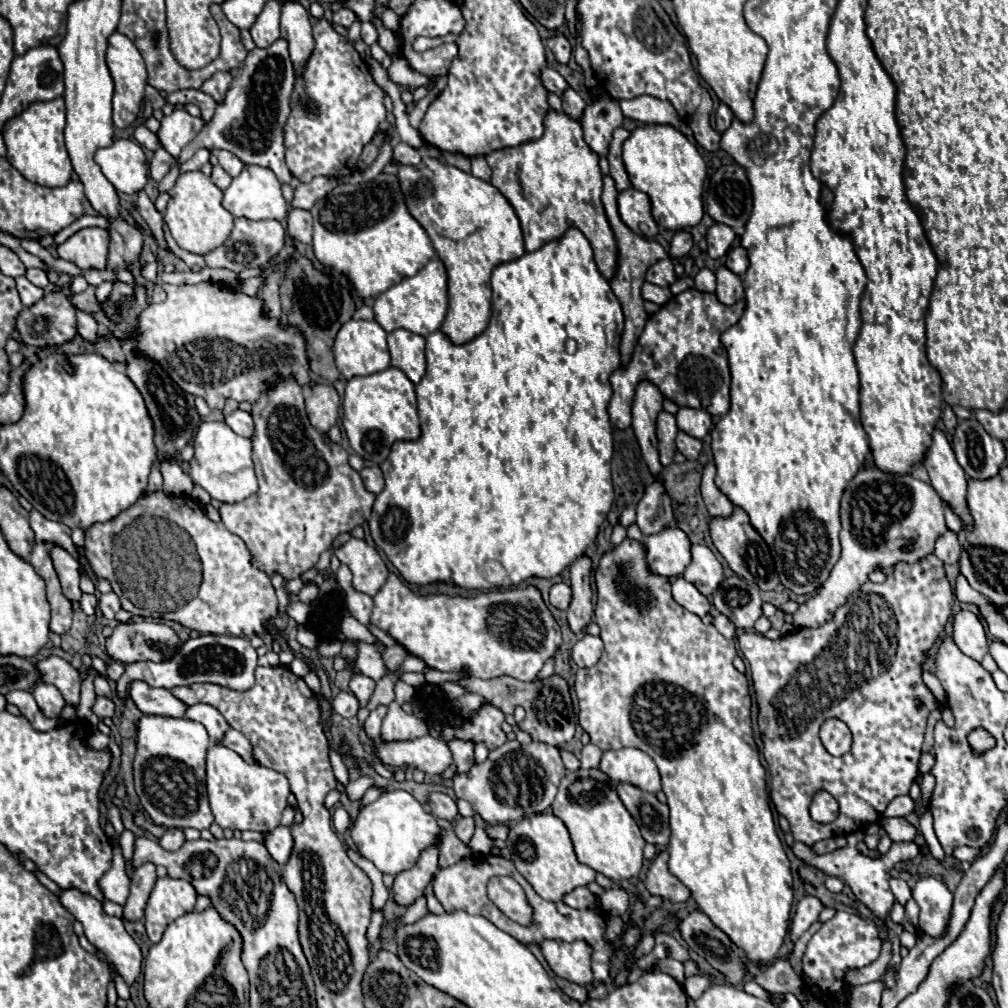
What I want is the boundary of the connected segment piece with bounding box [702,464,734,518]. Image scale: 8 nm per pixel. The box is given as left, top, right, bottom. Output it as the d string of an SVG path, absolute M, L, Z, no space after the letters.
M708 464L704 468L704 474L702 474L702 500L708 508L708 514L712 518L726 518L732 514L734 510L734 504L716 488L714 484L714 476L716 476L716 466L714 464Z

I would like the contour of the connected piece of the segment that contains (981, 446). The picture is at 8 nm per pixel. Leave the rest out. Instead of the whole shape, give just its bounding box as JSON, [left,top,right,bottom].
[952,416,1006,480]

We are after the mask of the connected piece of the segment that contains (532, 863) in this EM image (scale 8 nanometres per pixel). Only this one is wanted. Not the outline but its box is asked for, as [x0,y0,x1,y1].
[508,814,596,902]

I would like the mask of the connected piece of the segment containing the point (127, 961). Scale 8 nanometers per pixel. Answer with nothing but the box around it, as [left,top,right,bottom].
[60,888,142,986]

